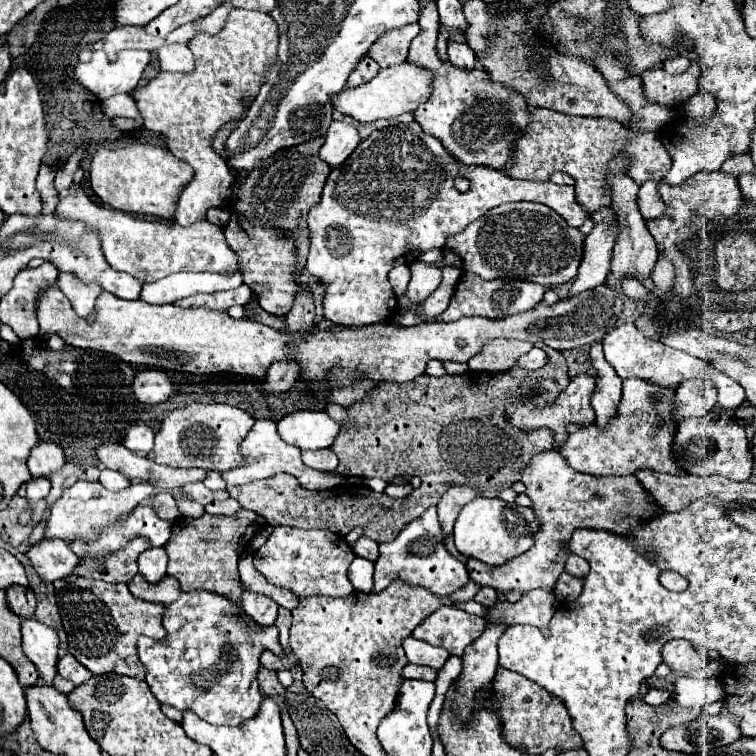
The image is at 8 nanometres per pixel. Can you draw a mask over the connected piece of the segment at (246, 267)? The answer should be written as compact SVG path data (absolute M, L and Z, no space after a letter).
M232 211L230 223L224 227L224 235L228 245L236 251L242 267L242 277L244 283L258 295L258 303L266 313L284 317L288 315L292 301L298 293L298 283L292 279L296 277L296 243L292 235L280 235L270 227L262 225L252 225L244 215Z

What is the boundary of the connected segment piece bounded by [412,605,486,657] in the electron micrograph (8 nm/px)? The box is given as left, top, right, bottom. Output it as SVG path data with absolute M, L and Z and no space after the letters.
M438 607L422 625L418 625L412 637L444 647L450 655L462 657L466 645L482 635L486 629L484 617L470 615L458 607Z

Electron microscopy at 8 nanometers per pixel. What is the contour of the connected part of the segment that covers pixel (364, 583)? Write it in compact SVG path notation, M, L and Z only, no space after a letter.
M356 556L351 563L348 577L355 591L369 593L373 587L374 563Z

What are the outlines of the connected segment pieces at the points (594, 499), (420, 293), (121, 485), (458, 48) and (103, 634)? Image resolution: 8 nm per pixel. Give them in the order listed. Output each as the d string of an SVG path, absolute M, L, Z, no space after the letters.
M558 451L536 455L532 463L526 467L522 483L526 485L526 495L534 501L532 509L542 523L542 531L538 533L534 547L520 555L518 559L514 559L514 563L506 563L506 567L490 567L486 563L478 563L476 559L468 561L470 577L480 585L494 587L498 593L506 593L512 589L528 593L540 587L554 587L566 563L564 543L570 541L574 529L578 527L604 529L618 535L628 535L634 527L650 521L650 517L664 513L652 503L646 491L642 491L642 485L636 481L634 475L630 477L584 475L566 465Z
M422 261L410 263L410 271L412 271L412 279L406 289L406 297L410 303L420 305L422 301L426 301L430 297L430 293L434 293L438 289L438 285L442 281L442 271L434 265L428 265Z
M104 469L102 473L100 473L100 479L98 479L106 489L110 489L110 491L122 491L122 489L126 489L126 487L130 487L130 479L128 477L124 477L124 475L120 475L118 471L110 471L110 469Z
M450 43L448 45L448 57L450 57L450 63L458 69L470 71L476 65L476 55L470 53L468 43Z
M74 577L54 581L54 589L62 625L68 635L68 653L96 675L114 671L118 675L128 675L142 681L146 669L138 659L136 641L140 635L154 641L162 641L166 637L166 629L162 625L164 607L134 597L126 583Z

